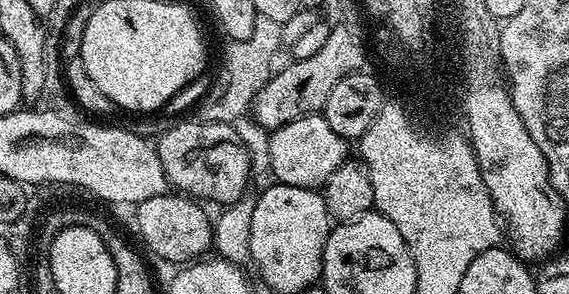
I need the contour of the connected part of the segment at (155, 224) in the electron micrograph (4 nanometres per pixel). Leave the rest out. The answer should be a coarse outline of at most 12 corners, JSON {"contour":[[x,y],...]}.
{"contour":[[177,192],[136,203],[137,230],[165,262],[213,246],[200,201]]}

